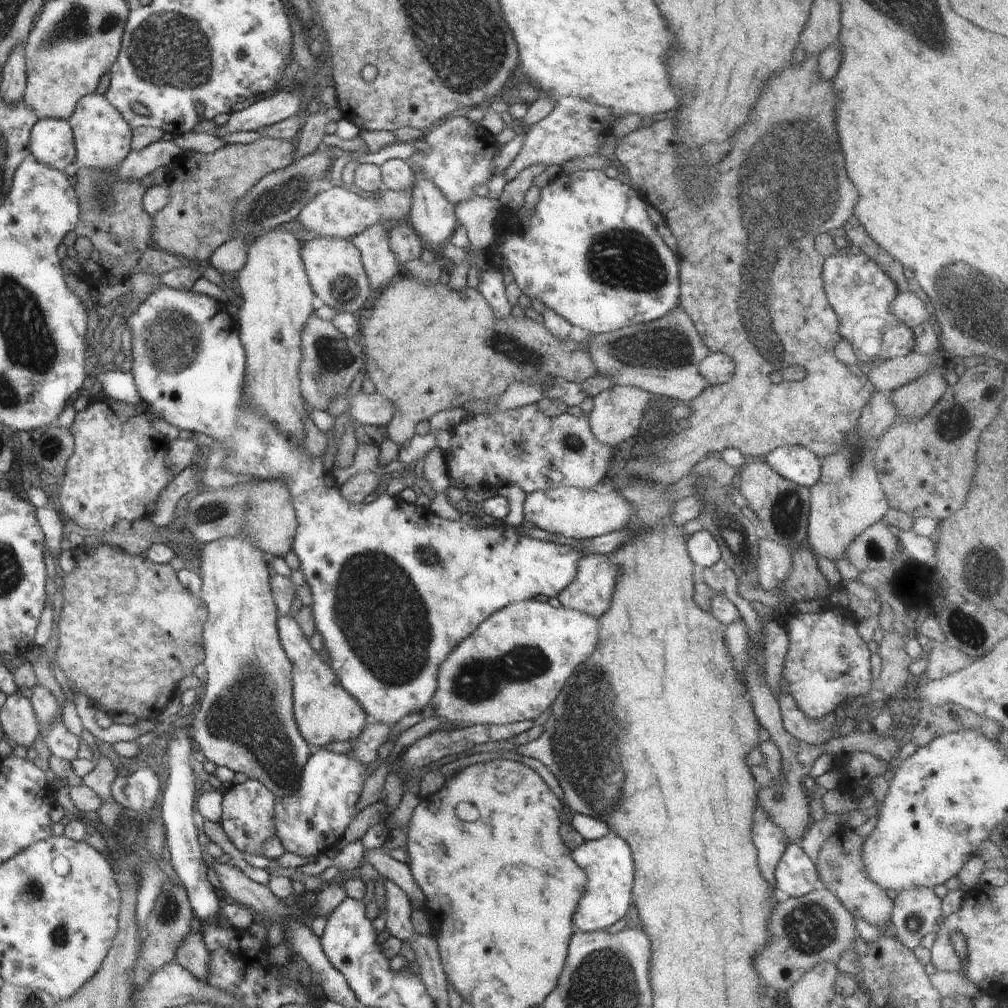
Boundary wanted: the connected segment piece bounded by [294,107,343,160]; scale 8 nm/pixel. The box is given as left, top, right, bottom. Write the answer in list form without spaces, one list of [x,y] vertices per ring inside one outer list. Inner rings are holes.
[[[337,107],[322,108],[318,113],[311,114],[295,143],[294,160],[304,158],[324,146],[322,141],[328,135],[325,131],[327,124],[329,122],[338,123],[341,119],[343,117]]]

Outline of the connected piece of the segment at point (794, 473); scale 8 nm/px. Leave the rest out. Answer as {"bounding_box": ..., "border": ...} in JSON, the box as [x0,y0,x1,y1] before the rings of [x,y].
{"bounding_box":[766,445,821,488],"border":[[[785,445],[766,456],[766,462],[783,478],[810,488],[821,476],[821,460],[802,446]]]}

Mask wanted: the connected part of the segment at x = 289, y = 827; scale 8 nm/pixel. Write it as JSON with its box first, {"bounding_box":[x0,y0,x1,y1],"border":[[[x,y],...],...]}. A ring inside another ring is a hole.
{"bounding_box":[274,748,370,858],"border":[[[327,748],[312,753],[303,765],[298,788],[292,796],[275,798],[274,824],[276,836],[285,852],[292,852],[304,858],[324,855],[334,849],[355,818],[356,805],[365,781],[370,777],[368,764],[360,764],[350,754],[337,754]]]}

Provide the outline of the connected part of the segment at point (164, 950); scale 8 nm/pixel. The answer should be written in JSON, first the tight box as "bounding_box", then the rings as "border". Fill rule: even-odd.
{"bounding_box":[132,879,193,987],"border":[[[168,879],[162,884],[162,892],[156,898],[154,910],[149,913],[146,918],[146,925],[144,927],[144,942],[140,946],[139,963],[136,968],[132,970],[135,978],[135,987],[144,986],[148,984],[148,978],[158,972],[160,968],[164,968],[166,964],[174,962],[176,958],[176,950],[182,944],[182,940],[191,932],[190,920],[192,920],[193,911],[191,910],[187,891],[181,884],[174,884],[172,880]]]}

